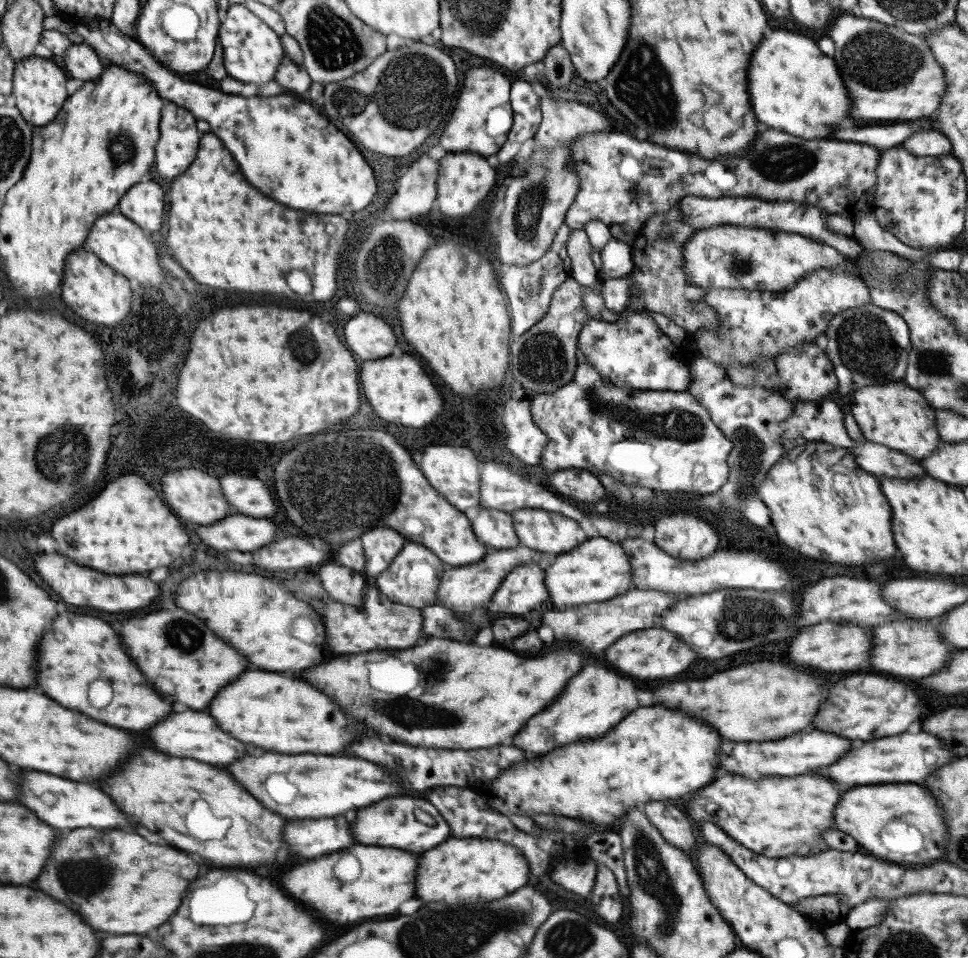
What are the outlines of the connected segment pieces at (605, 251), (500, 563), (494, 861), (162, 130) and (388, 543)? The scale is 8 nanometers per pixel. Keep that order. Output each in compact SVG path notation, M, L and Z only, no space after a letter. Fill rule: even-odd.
M611 237L599 254L601 269L598 274L601 279L621 278L630 273L632 269L630 245Z
M518 544L510 549L489 550L482 556L482 559L465 566L445 567L436 590L435 603L453 611L454 617L458 619L469 621L479 628L487 627L489 620L486 618L486 608L492 592L495 592L499 583L512 568L520 564L537 564L541 556L543 553Z
M449 838L419 856L415 896L423 902L443 900L445 904L477 904L499 900L521 888L523 882L527 882L527 864L515 848L505 846L497 840Z
M163 102L158 124L158 139L155 143L155 170L163 178L175 178L179 176L195 158L197 142L201 132L195 129L196 118L185 108L176 104Z
M386 526L373 528L359 539L365 559L360 573L365 577L371 576L371 578L376 578L380 572L383 572L399 552L403 543L407 542L398 532Z

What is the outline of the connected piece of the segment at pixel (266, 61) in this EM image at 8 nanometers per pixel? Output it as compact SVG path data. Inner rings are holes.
M241 3L228 5L226 11L225 20L218 26L217 36L217 41L222 48L225 72L229 77L245 84L259 85L274 80L275 71L284 55L277 34Z

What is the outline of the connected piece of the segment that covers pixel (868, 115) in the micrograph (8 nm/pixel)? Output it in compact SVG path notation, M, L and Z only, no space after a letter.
M838 15L825 34L834 44L835 66L839 76L843 76L843 84L847 86L851 108L849 118L863 118L863 120L915 120L925 118L935 112L940 105L940 100L946 82L943 69L935 62L935 57L927 43L919 35L910 35L896 27L869 20L856 18L851 15Z

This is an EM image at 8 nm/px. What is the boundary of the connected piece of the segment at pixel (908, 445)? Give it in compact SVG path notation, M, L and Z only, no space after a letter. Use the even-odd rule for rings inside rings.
M903 381L869 384L851 393L850 413L864 440L882 444L913 457L917 462L929 456L941 441L936 430L934 409L923 396Z

